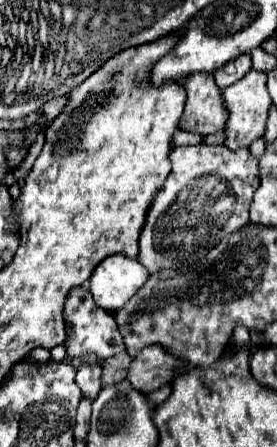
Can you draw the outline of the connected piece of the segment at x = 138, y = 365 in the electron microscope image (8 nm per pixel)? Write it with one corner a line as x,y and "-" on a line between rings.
151,345
151,347
145,347
131,361
127,369
127,381
139,393
151,393
175,377
173,369
177,365
181,365
179,359
169,355
165,349

